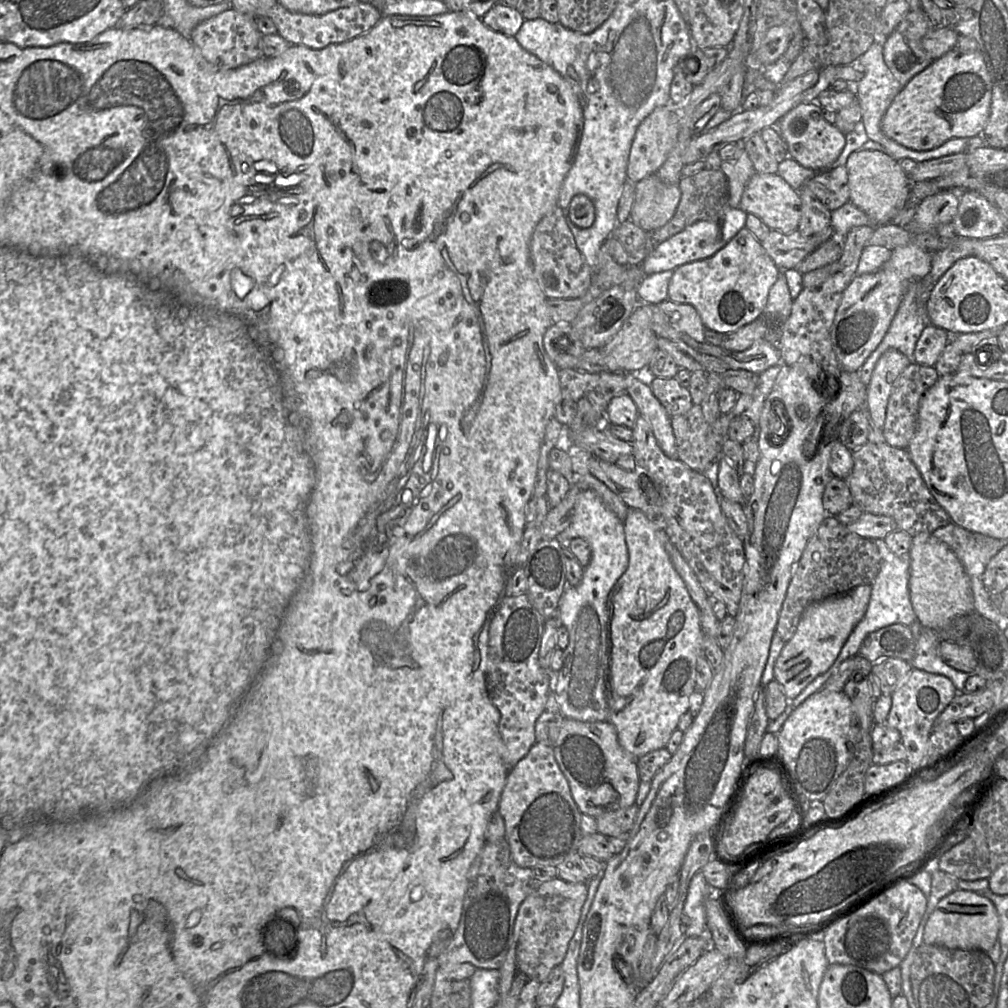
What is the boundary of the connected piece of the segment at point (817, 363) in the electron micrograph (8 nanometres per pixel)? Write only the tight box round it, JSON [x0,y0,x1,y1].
[780,272,853,390]

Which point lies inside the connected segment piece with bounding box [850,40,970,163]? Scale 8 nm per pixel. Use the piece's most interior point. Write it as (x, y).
(875, 92)

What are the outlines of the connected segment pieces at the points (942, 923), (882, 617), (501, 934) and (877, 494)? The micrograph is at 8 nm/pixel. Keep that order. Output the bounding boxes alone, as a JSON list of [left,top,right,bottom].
[[923,890,999,952],[789,539,916,709],[437,838,535,969],[845,442,950,537]]

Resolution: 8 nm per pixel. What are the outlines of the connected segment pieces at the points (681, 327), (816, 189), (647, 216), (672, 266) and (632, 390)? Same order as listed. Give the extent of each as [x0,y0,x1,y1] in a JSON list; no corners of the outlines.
[[658,299,706,343],[804,165,850,212],[629,174,680,233],[641,207,747,275],[626,372,678,458]]

